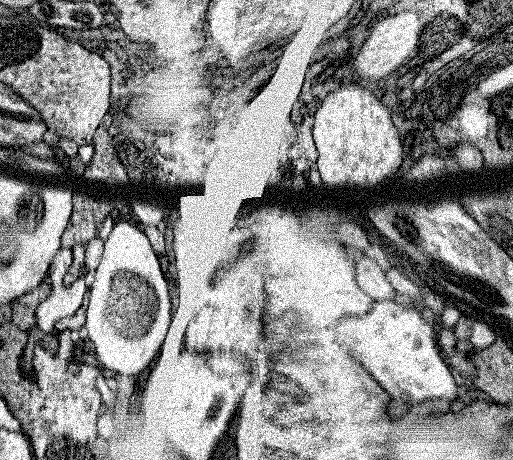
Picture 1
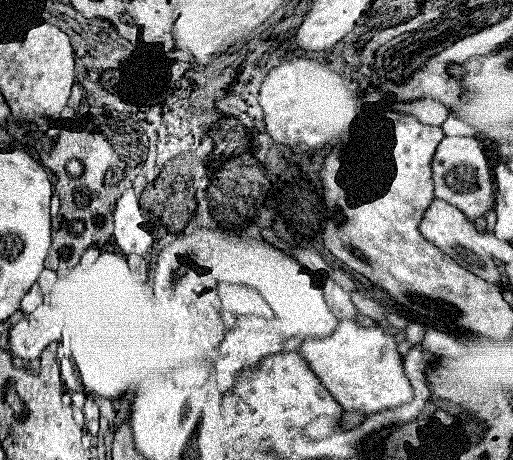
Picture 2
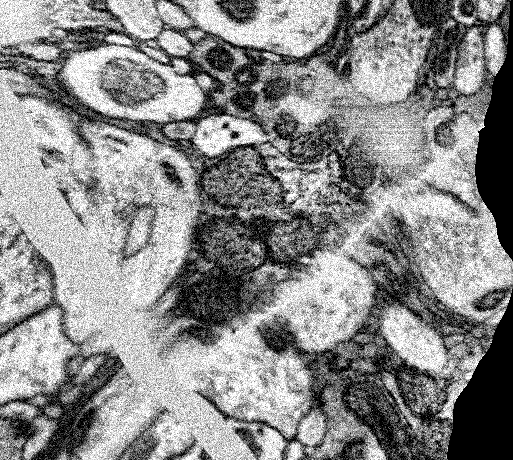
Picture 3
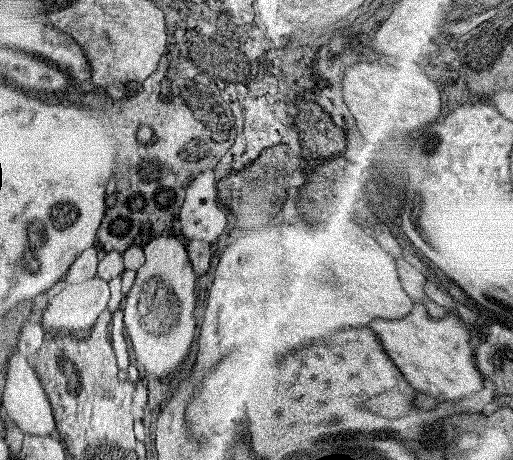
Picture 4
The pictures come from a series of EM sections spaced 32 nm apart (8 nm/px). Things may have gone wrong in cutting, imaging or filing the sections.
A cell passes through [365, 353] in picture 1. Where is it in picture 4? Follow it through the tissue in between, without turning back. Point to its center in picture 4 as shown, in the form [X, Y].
[434, 353]

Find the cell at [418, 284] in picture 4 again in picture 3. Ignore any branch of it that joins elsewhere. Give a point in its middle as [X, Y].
[102, 342]

